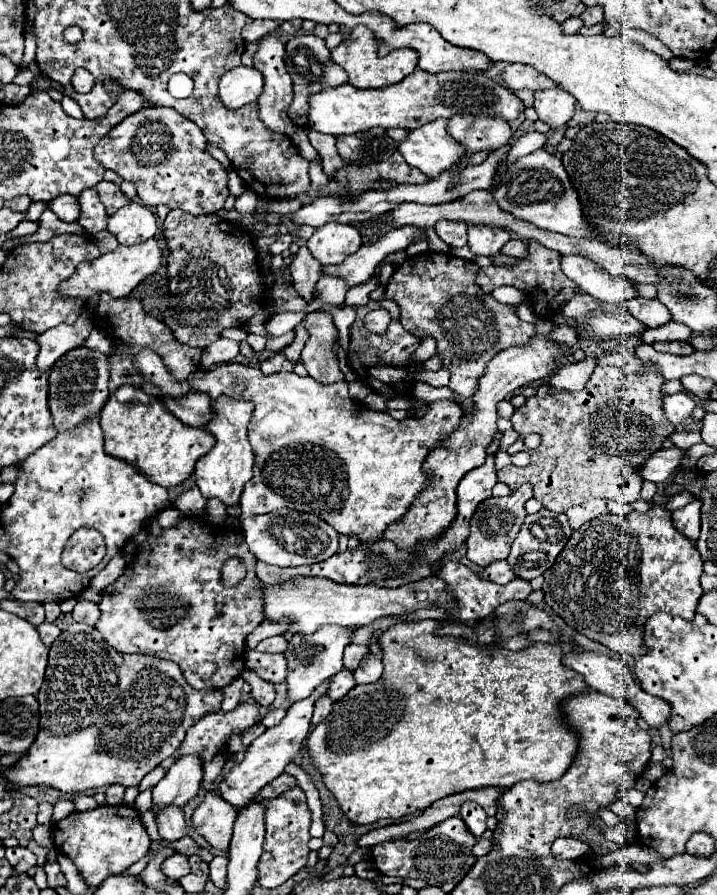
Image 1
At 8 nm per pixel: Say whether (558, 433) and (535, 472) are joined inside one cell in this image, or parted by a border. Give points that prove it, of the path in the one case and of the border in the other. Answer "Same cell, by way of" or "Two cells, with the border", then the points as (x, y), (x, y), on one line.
Same cell, by way of (554, 451)

